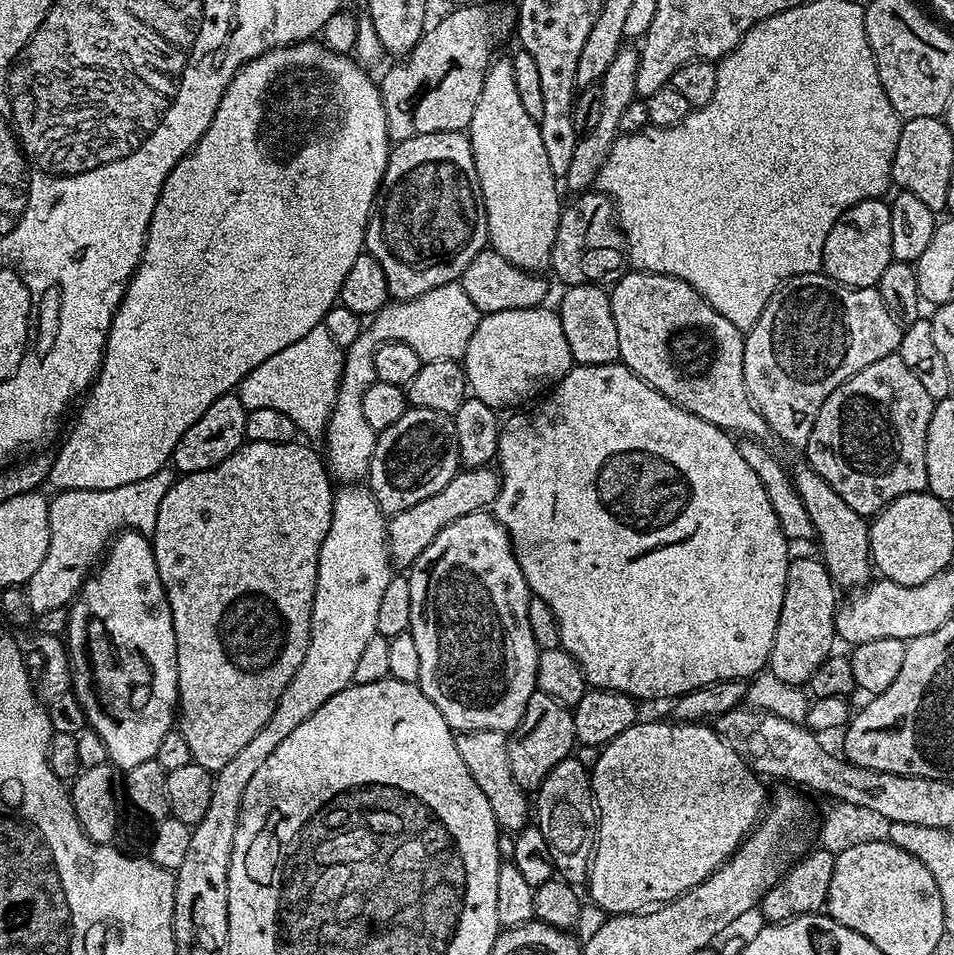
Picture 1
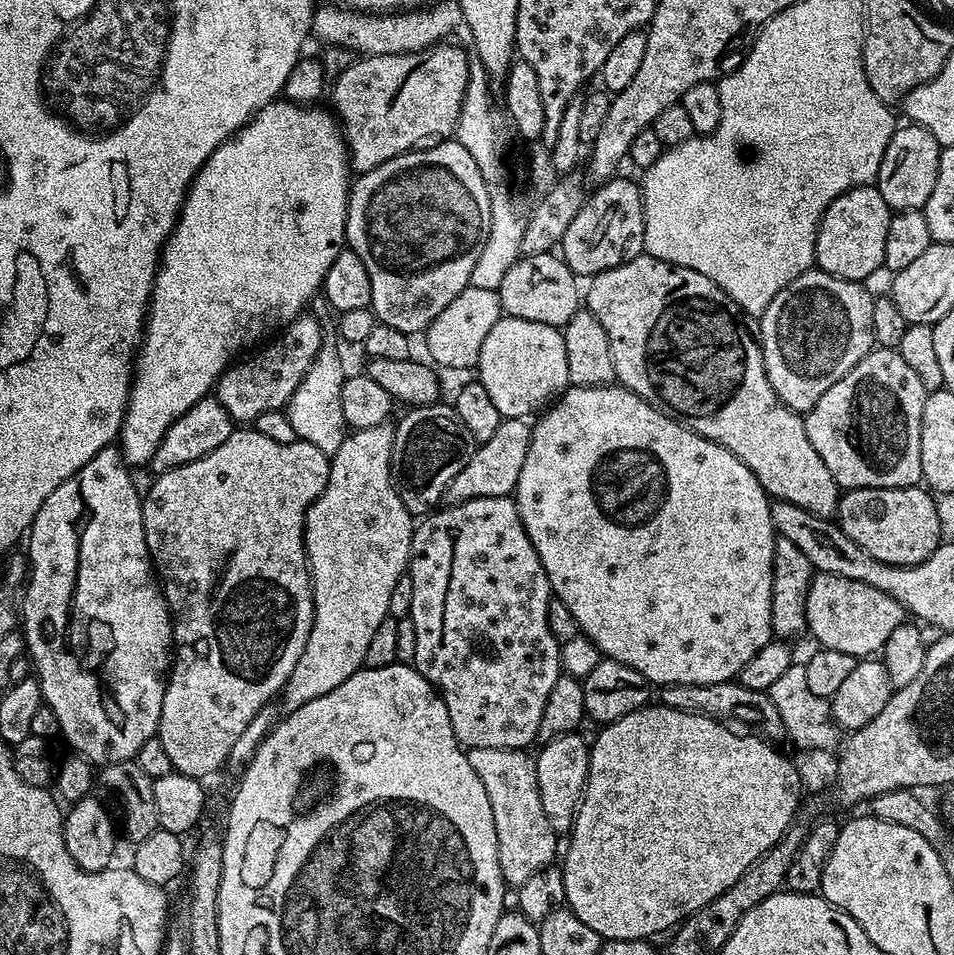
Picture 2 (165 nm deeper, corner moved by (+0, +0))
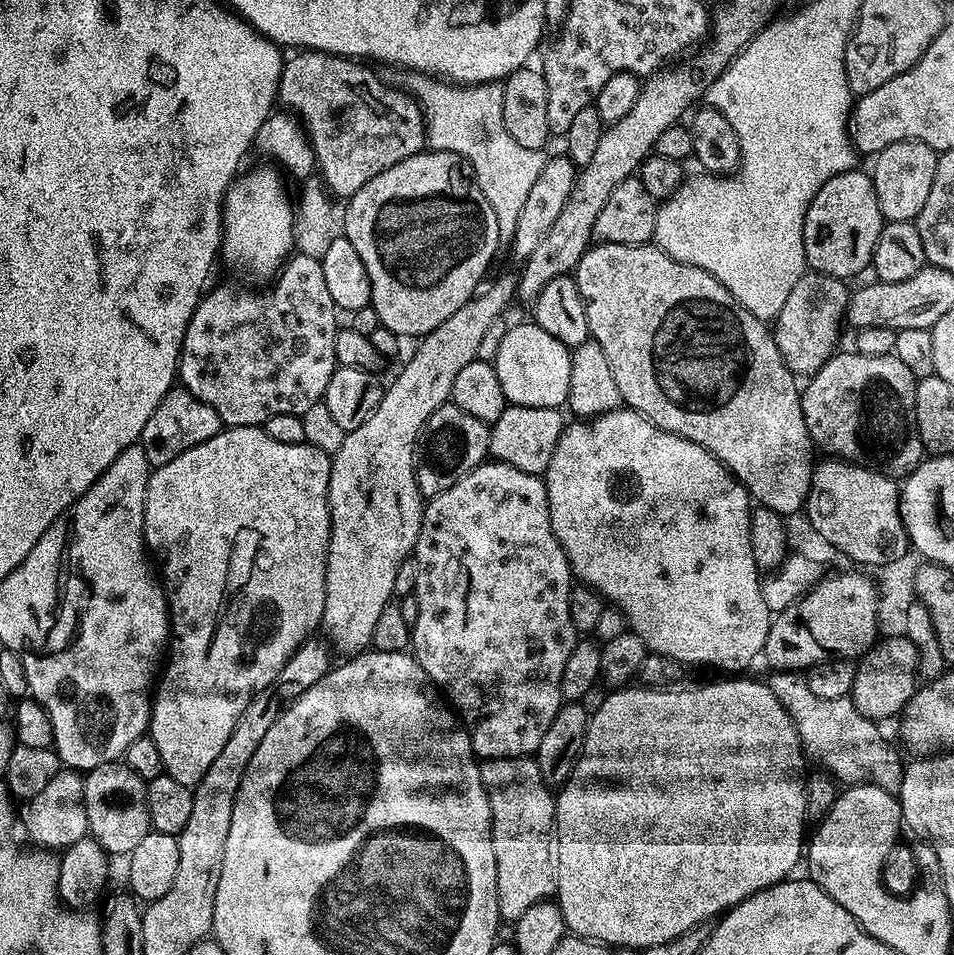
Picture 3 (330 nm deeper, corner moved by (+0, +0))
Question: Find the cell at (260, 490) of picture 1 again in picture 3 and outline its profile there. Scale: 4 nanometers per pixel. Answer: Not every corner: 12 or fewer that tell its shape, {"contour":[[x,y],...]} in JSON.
{"contour":[[225,427],[149,475],[197,784],[321,627],[332,456]]}

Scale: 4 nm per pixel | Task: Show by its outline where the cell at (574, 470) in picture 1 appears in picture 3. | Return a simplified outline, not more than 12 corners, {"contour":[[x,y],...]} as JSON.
{"contour":[[627,406],[542,473],[573,577],[649,653],[746,667],[752,497]]}

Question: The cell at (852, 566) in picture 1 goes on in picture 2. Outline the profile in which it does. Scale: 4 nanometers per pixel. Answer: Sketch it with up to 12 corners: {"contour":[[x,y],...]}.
{"contour":[[641,254],[587,281],[623,387],[772,500],[842,489],[706,274]]}

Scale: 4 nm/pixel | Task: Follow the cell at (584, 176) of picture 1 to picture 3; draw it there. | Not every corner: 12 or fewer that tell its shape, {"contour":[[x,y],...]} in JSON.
{"contour":[[515,271],[417,343],[332,456],[322,632],[371,645],[425,506],[430,414]]}

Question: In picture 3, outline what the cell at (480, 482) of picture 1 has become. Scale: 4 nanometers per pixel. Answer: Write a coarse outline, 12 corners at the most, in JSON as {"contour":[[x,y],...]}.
{"contour":[[508,404],[488,456],[526,474],[550,466],[560,408]]}

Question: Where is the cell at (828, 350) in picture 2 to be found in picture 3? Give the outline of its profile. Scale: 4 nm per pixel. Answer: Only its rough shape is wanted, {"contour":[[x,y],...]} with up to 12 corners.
{"contour":[[805,271],[774,321],[797,377],[837,351],[850,288]]}

